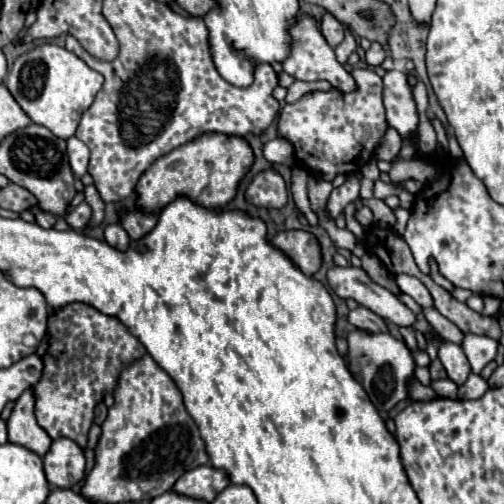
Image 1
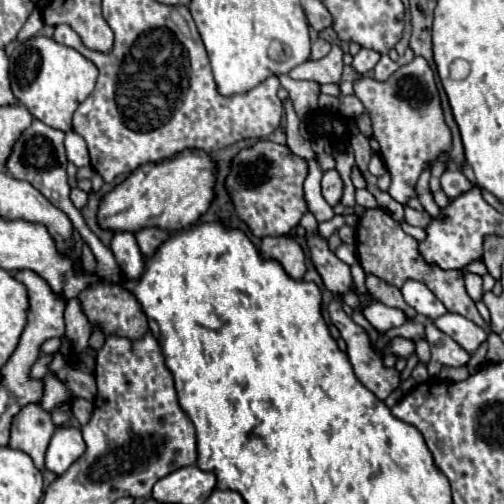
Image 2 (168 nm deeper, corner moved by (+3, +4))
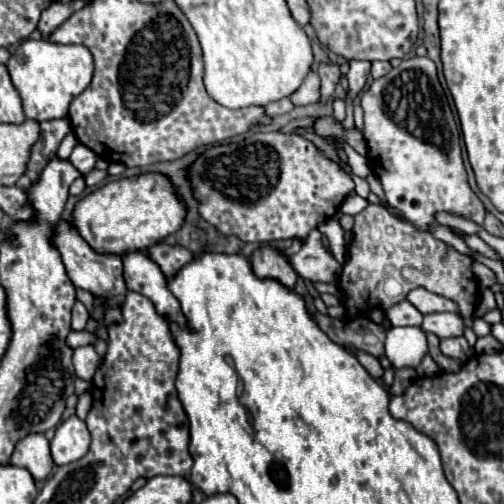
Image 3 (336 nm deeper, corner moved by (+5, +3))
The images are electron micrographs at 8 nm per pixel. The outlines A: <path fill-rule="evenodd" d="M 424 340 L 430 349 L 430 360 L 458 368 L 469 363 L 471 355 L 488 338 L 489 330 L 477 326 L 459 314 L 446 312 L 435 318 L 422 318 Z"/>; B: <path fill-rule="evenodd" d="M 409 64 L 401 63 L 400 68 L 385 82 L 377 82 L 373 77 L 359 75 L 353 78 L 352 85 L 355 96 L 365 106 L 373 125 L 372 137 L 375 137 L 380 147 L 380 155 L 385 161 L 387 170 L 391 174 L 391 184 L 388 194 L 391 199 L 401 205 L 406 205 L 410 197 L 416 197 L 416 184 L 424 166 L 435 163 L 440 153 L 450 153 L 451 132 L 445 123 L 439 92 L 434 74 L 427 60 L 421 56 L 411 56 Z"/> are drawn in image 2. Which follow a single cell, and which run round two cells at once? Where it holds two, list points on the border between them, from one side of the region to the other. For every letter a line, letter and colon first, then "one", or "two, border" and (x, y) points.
A: two, border (434, 321), (444, 333), (449, 335), (470, 355)
B: one

